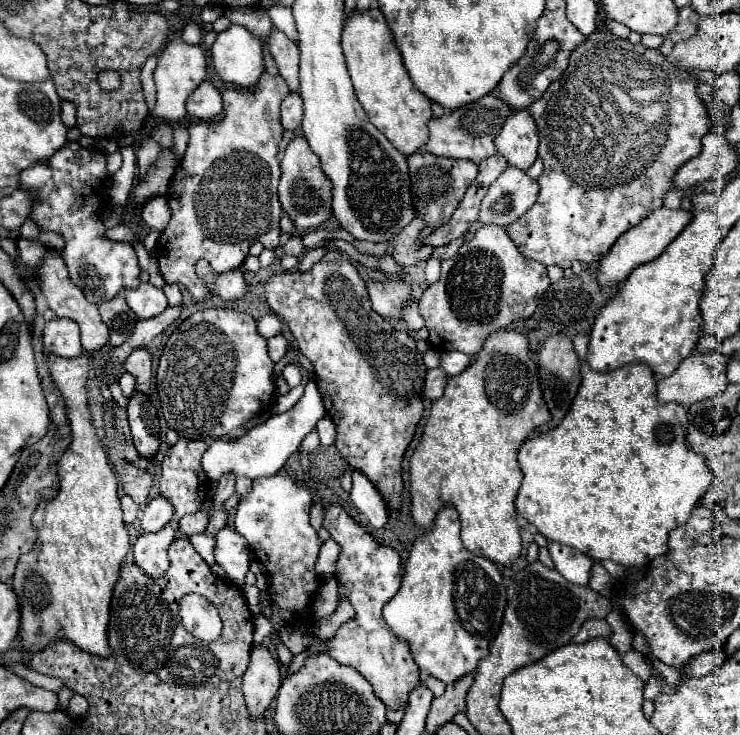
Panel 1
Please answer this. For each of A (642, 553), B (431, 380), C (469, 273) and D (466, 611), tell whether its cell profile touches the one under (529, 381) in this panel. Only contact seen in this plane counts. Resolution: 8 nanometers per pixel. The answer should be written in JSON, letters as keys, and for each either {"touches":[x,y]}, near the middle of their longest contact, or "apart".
{"A":{"touches":[521,471]},"B":{"touches":[443,392]},"C":{"touches":[486,337]},"D":{"touches":[460,533]}}

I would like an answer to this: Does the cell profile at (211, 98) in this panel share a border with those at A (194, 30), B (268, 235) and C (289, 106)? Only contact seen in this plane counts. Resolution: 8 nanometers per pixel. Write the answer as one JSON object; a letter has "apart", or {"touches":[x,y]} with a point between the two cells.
{"A":"apart","B":{"touches":[223,101]},"C":"apart"}

